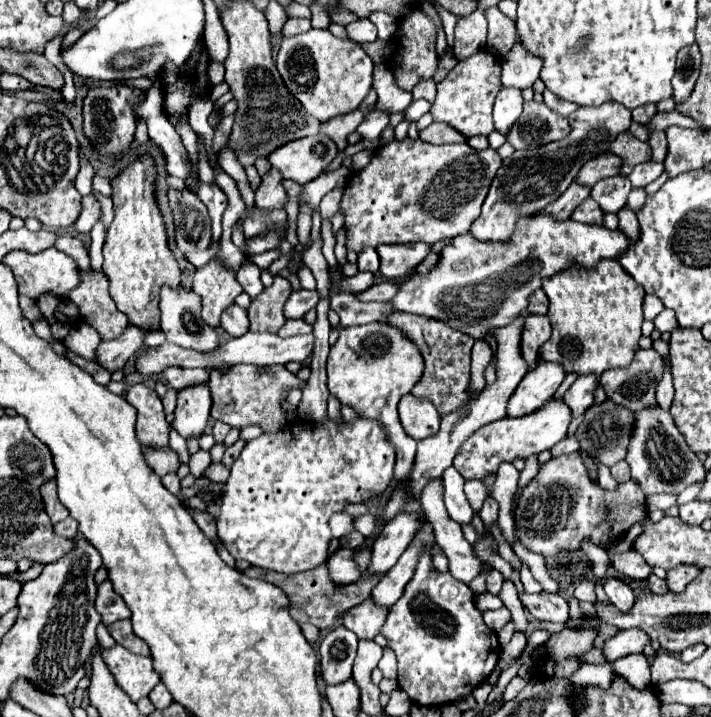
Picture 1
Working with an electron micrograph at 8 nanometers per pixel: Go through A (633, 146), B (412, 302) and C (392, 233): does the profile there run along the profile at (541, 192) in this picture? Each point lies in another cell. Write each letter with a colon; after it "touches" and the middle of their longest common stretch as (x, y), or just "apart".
A: touches (615, 138)
B: touches (511, 236)
C: touches (486, 195)

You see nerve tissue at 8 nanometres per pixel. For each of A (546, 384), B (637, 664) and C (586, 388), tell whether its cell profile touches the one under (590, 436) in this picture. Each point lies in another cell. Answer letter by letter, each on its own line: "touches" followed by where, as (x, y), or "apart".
A: apart
B: apart
C: touches (588, 407)

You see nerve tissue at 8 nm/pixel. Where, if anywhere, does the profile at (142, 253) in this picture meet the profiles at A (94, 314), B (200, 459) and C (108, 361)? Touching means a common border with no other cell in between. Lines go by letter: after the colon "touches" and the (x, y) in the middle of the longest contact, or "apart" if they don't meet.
A: touches (113, 299)
B: apart
C: touches (139, 326)

